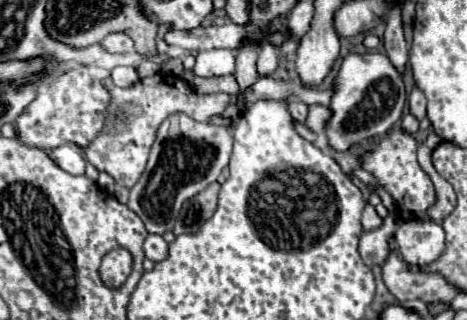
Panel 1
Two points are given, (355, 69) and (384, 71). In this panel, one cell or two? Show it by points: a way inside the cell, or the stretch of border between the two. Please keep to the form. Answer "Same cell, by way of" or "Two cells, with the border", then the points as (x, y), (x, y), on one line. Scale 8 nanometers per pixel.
Same cell, by way of (369, 75)

